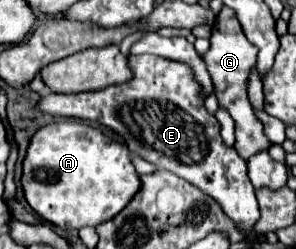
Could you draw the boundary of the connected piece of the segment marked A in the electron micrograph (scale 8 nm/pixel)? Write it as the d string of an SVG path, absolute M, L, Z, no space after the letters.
M58 121L40 127L30 137L20 183L28 205L42 219L62 229L94 227L112 219L140 187L126 145L108 139L100 129L82 121Z

